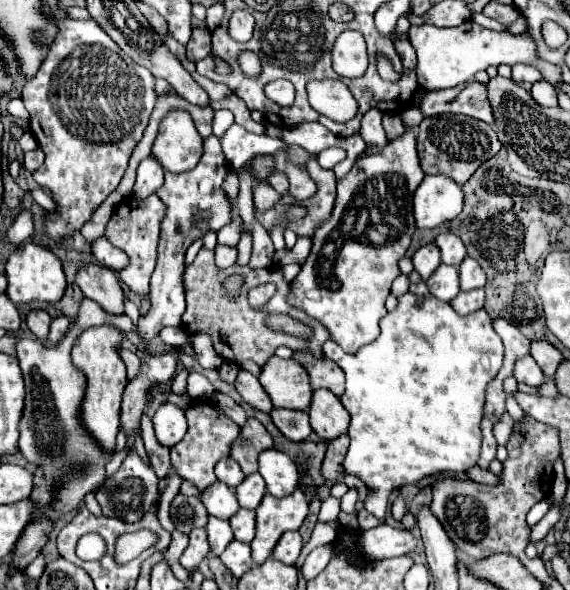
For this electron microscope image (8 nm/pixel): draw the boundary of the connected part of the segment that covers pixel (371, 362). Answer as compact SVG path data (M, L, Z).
M407 293L399 297L397 309L383 317L377 341L361 347L357 353L345 353L337 343L327 341L323 353L331 357L347 377L347 389L341 395L341 403L351 415L347 429L351 445L343 467L345 473L359 477L367 489L373 491L373 497L365 501L365 509L371 515L385 519L389 493L407 483L417 483L423 477L439 473L463 475L465 469L477 463L485 387L503 363L503 343L493 331L491 317L485 309L461 317L441 299L423 299Z

